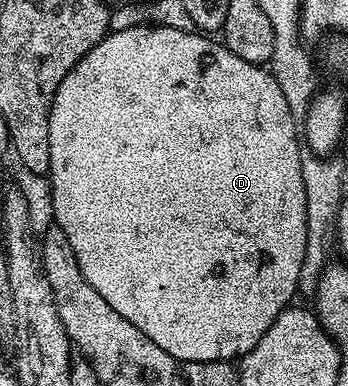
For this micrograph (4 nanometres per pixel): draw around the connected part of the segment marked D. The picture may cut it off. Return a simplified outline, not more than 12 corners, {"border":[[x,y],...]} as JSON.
{"border":[[194,31],[52,101],[88,285],[182,365],[299,294],[299,124]]}

